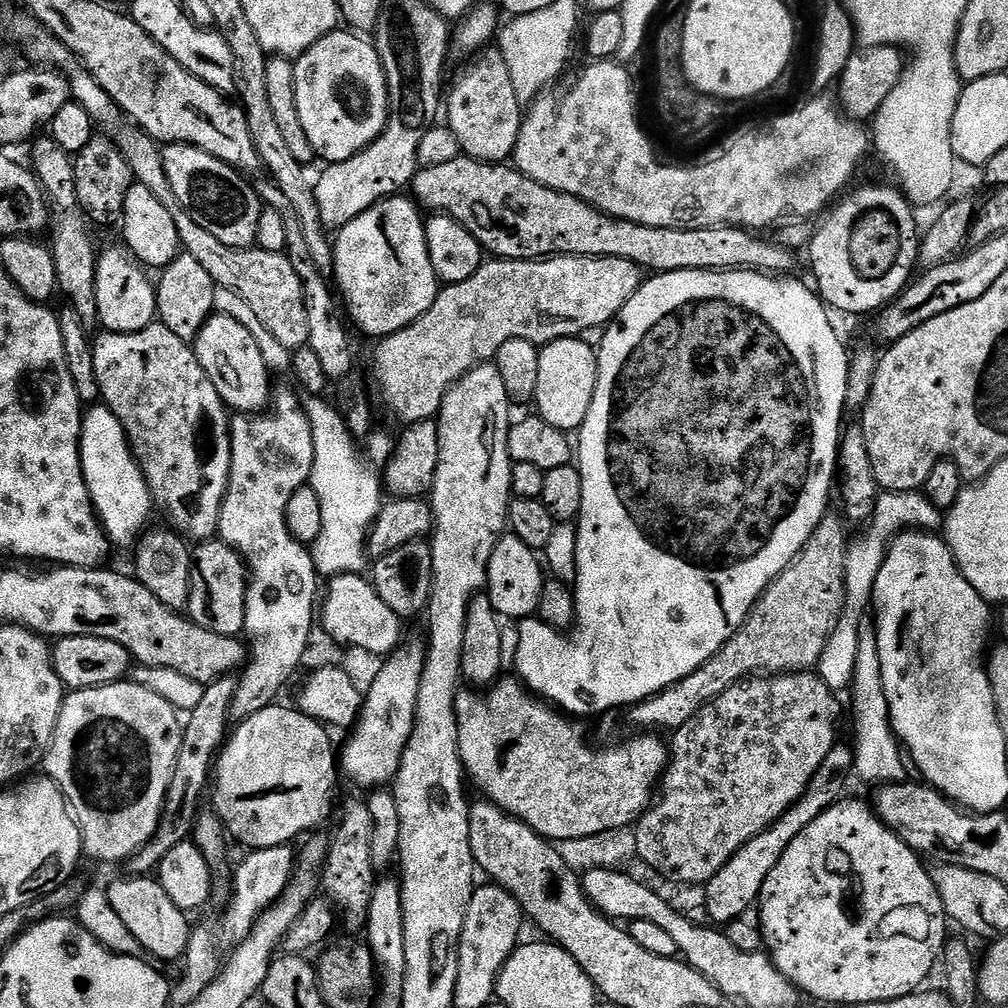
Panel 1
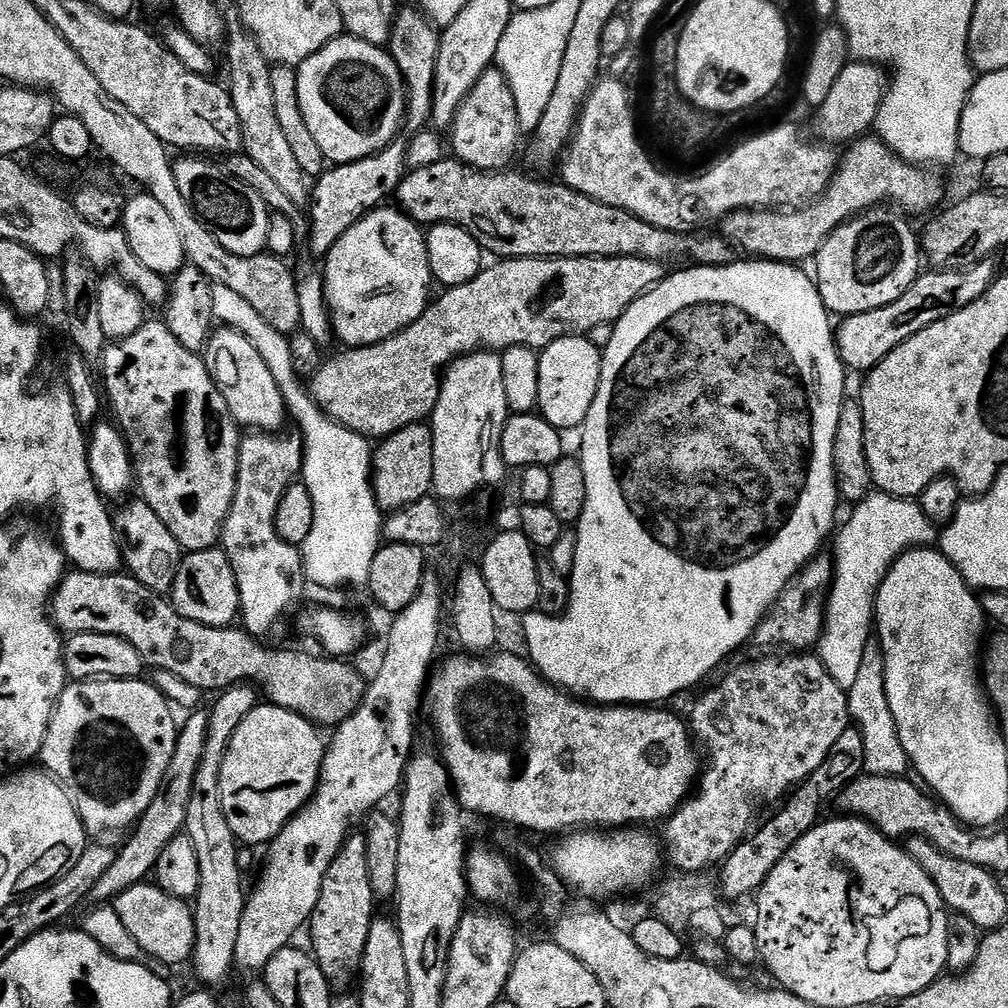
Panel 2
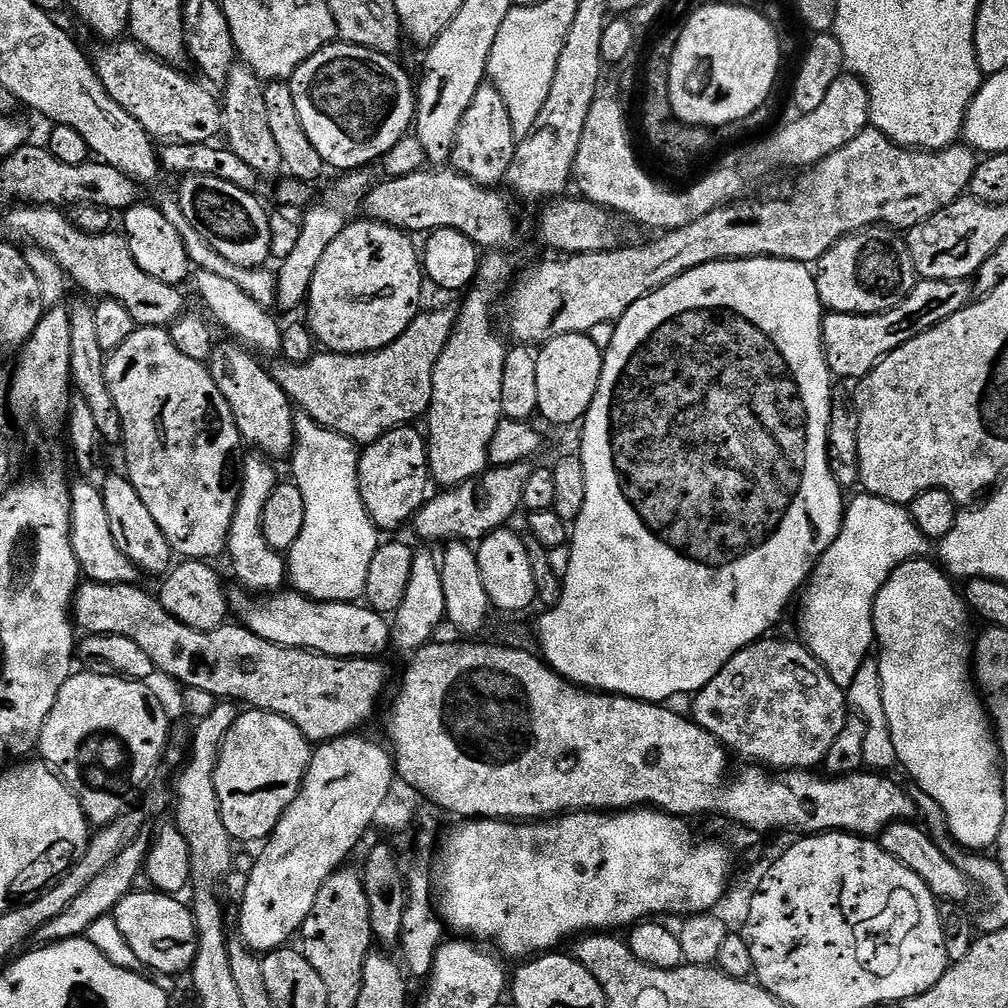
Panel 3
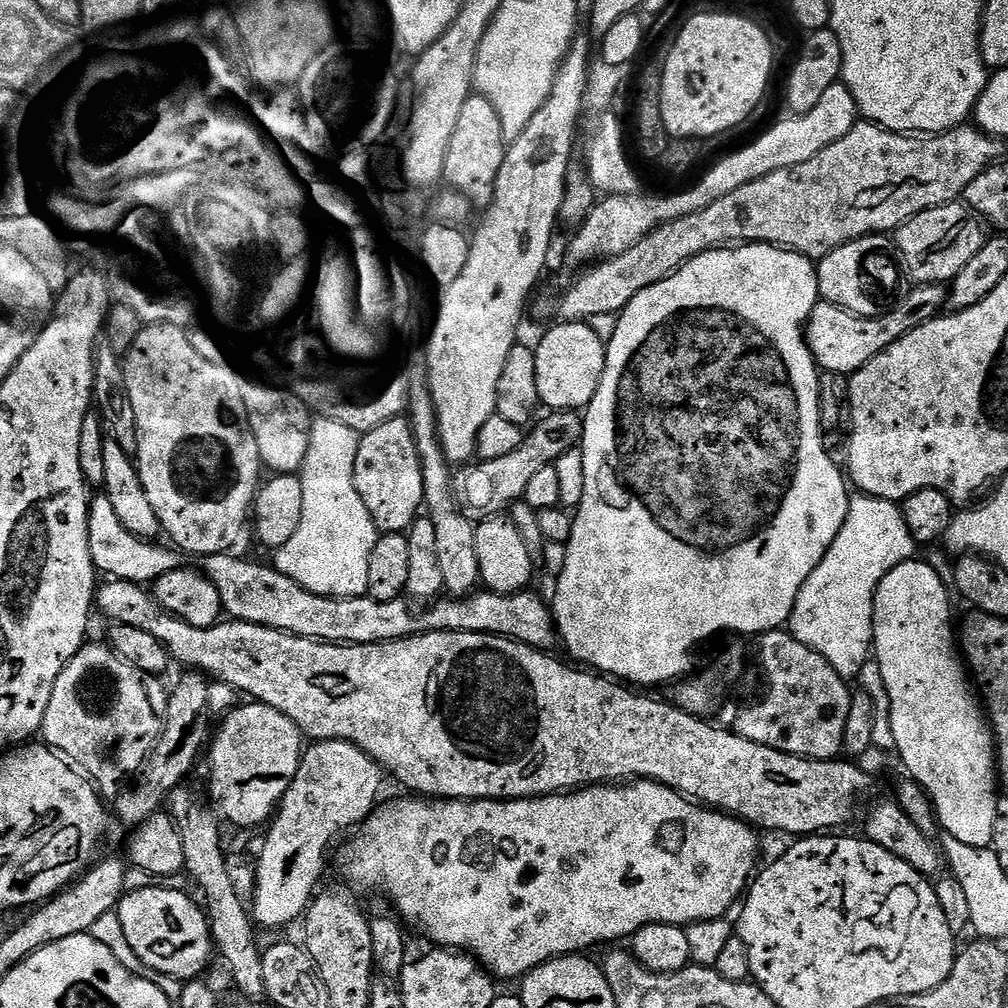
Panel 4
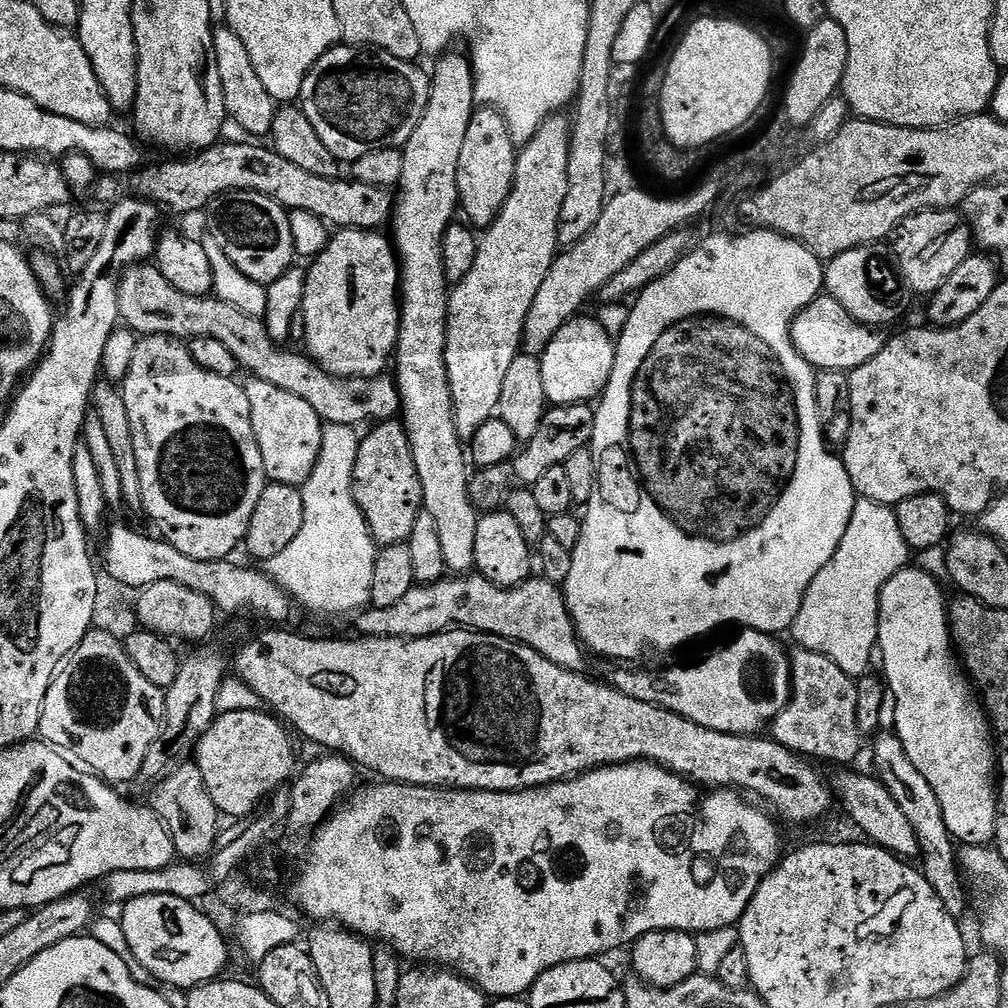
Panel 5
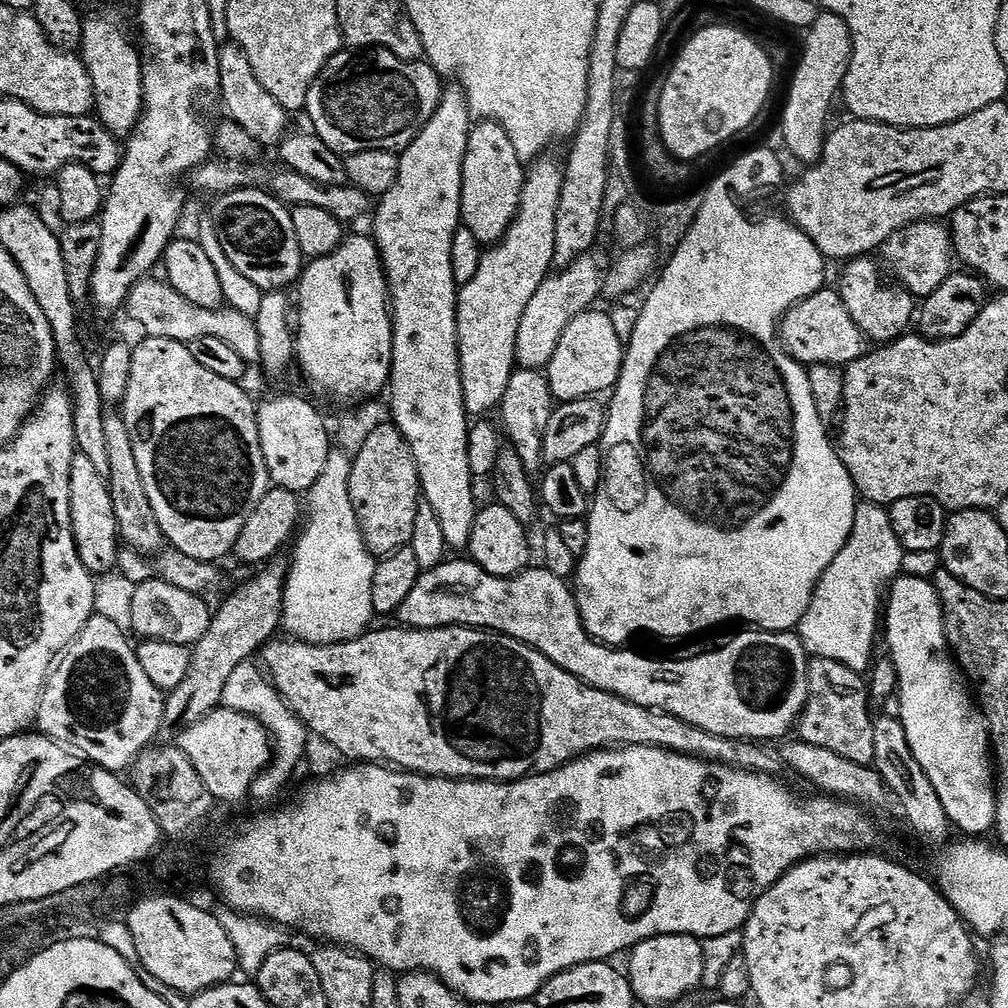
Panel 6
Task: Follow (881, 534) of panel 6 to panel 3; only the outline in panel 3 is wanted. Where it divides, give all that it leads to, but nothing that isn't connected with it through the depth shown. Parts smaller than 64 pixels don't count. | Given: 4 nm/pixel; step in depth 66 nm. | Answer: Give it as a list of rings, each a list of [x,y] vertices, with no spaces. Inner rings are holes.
[[[859,494],[847,501],[844,510],[844,524],[840,528],[840,533],[836,535],[836,540],[831,546],[824,552],[820,558],[820,563],[815,565],[814,571],[810,577],[810,583],[807,585],[806,591],[803,593],[804,596],[804,609],[800,612],[800,636],[799,639],[802,641],[805,648],[809,648],[815,656],[817,656],[821,662],[824,663],[824,668],[830,674],[830,678],[834,678],[834,682],[838,682],[838,686],[845,690],[848,690],[851,683],[854,682],[854,678],[858,675],[858,670],[862,666],[864,660],[869,659],[871,650],[874,648],[874,641],[876,638],[876,595],[878,590],[883,584],[890,578],[890,574],[900,564],[905,564],[907,560],[915,560],[917,558],[924,558],[929,555],[928,547],[930,547],[930,541],[927,536],[924,535],[923,530],[919,524],[912,517],[911,511],[903,504],[895,504],[894,502],[887,500],[882,496],[874,496],[871,494]]]

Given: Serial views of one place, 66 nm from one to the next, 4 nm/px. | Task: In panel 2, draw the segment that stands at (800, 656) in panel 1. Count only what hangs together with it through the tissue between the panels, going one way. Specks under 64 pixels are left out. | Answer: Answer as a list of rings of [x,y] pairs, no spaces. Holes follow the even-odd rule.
[[[817,554],[805,564],[784,592],[776,599],[771,611],[757,625],[754,640],[764,650],[808,650],[817,643],[824,628],[824,610],[828,602],[828,589],[832,586],[834,560],[831,555]],[[780,648],[780,649],[776,649]]]

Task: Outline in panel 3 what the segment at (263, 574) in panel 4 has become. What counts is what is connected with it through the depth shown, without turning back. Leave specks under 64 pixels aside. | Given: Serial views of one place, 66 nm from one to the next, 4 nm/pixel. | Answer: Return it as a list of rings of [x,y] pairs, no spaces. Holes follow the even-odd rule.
[[[276,590],[271,594],[261,595],[260,600],[236,600],[230,604],[233,613],[240,612],[239,623],[254,634],[266,638],[275,644],[287,648],[307,648],[310,652],[321,652],[323,656],[338,658],[372,658],[390,644],[390,624],[385,613],[376,612],[364,602],[347,600],[314,600],[295,590]]]

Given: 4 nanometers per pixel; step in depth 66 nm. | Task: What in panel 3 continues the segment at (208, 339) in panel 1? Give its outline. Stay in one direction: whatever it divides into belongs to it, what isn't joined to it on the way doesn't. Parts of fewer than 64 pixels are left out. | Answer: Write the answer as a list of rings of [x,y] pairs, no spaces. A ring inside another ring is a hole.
[[[217,343],[213,347],[210,371],[214,382],[222,390],[226,402],[230,402],[241,437],[269,457],[287,457],[296,443],[297,413],[292,399],[278,386],[271,371],[247,352],[249,349],[243,343],[234,343],[238,344]]]

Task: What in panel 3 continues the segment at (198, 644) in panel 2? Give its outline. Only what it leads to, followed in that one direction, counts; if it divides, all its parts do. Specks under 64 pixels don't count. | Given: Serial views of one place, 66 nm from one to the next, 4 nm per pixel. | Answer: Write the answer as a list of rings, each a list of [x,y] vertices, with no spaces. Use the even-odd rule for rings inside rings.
[[[84,582],[76,590],[76,598],[72,601],[71,611],[75,623],[79,625],[85,633],[95,634],[97,636],[125,636],[134,642],[138,642],[138,646],[142,646],[142,650],[152,659],[153,665],[157,669],[160,668],[168,676],[173,676],[176,680],[181,680],[185,684],[185,689],[191,690],[197,688],[203,692],[209,692],[211,696],[217,698],[233,698],[235,701],[241,702],[245,700],[245,705],[251,706],[256,710],[265,712],[277,712],[280,716],[285,716],[288,720],[293,720],[303,731],[309,741],[312,742],[327,742],[337,740],[340,736],[347,736],[355,733],[372,715],[376,712],[376,703],[380,700],[380,691],[384,688],[384,668],[379,664],[379,659],[376,658],[338,658],[337,656],[323,656],[321,652],[310,652],[307,648],[287,648],[281,644],[270,642],[266,638],[262,638],[258,634],[254,634],[248,628],[241,626],[236,622],[225,622],[220,627],[203,632],[197,628],[183,624],[178,618],[174,618],[171,614],[160,605],[159,599],[155,595],[152,596],[148,592],[143,592],[140,586],[136,584],[100,584],[97,582]]]

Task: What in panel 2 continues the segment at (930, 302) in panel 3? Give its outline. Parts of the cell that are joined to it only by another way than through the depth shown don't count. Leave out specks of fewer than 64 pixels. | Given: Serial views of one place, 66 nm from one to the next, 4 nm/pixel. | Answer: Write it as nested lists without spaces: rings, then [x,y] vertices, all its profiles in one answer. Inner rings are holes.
[[[985,258],[979,262],[969,263],[967,266],[957,266],[955,268],[946,268],[943,270],[928,270],[925,274],[917,275],[916,281],[910,286],[910,290],[906,290],[906,294],[902,294],[902,298],[898,298],[898,302],[890,302],[890,306],[882,306],[878,310],[870,310],[869,312],[854,312],[843,317],[844,320],[835,329],[836,349],[840,352],[840,360],[844,364],[845,369],[852,368],[859,374],[867,374],[880,364],[889,354],[896,349],[902,342],[906,342],[914,334],[918,334],[922,330],[926,330],[926,326],[930,326],[934,322],[941,320],[943,316],[949,312],[957,312],[960,308],[970,306],[978,298],[982,298],[988,293],[994,279],[992,273],[991,259]]]

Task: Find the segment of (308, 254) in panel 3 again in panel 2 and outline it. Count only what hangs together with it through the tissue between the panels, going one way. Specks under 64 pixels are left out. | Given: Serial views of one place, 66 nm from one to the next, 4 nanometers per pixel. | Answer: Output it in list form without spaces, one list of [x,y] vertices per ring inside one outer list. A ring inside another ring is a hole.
[[[393,142],[381,152],[355,160],[349,164],[337,164],[315,177],[312,199],[308,208],[310,234],[306,238],[309,249],[315,244],[329,244],[331,248],[350,226],[354,226],[373,208],[379,208],[384,200],[395,193],[396,187],[406,175],[406,148],[403,143]]]

